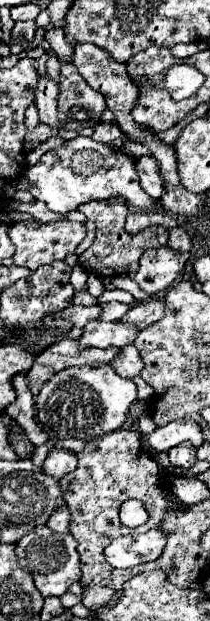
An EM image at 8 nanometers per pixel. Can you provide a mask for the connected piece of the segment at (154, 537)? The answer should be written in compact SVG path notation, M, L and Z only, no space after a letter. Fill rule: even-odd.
M154 528L138 536L120 536L106 548L106 562L114 568L134 568L155 561L164 552L166 536Z

